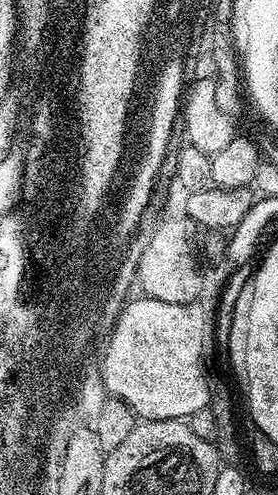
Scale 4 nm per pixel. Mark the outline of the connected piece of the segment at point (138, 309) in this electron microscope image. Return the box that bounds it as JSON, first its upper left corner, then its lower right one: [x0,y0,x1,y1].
[100,297,216,420]

